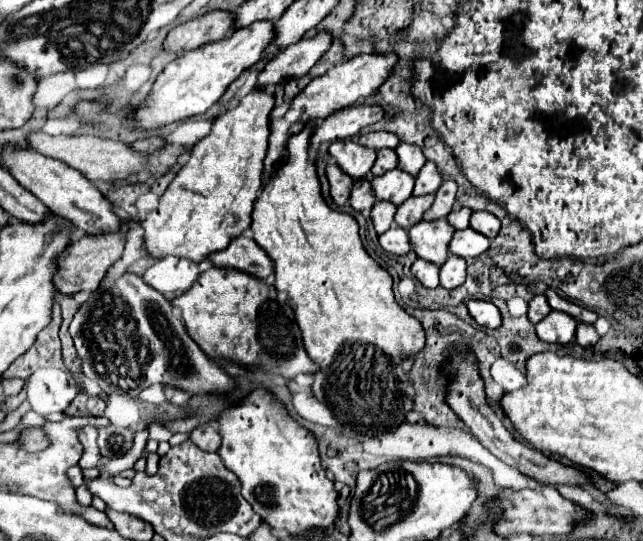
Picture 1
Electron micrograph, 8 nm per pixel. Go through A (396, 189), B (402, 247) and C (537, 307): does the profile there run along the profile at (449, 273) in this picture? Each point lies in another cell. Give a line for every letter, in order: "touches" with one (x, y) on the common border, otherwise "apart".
A: apart
B: apart
C: apart

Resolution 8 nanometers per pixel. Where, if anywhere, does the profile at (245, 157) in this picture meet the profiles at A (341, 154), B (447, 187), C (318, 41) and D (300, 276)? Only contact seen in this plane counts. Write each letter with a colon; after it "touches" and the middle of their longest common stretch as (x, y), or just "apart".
A: apart
B: apart
C: touches (264, 87)
D: touches (259, 191)

